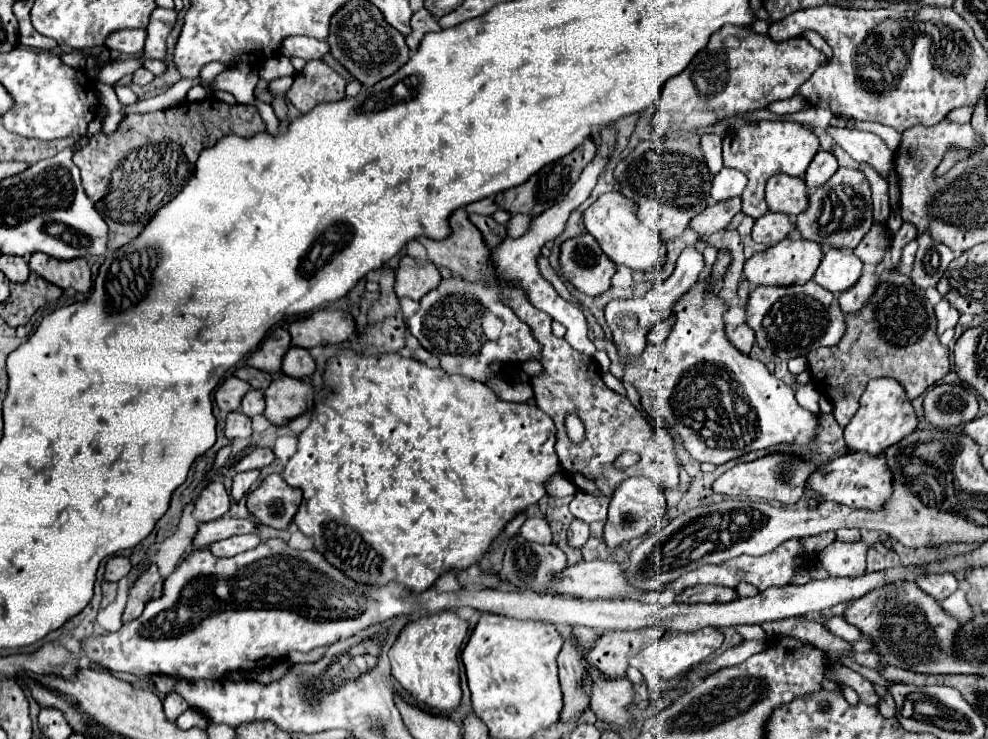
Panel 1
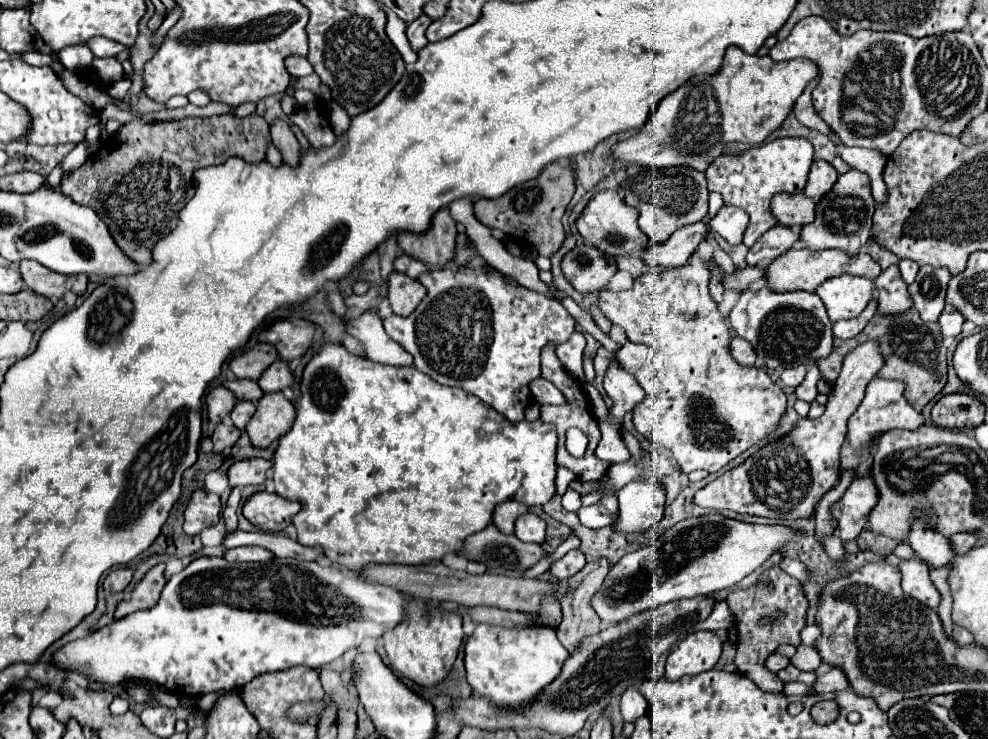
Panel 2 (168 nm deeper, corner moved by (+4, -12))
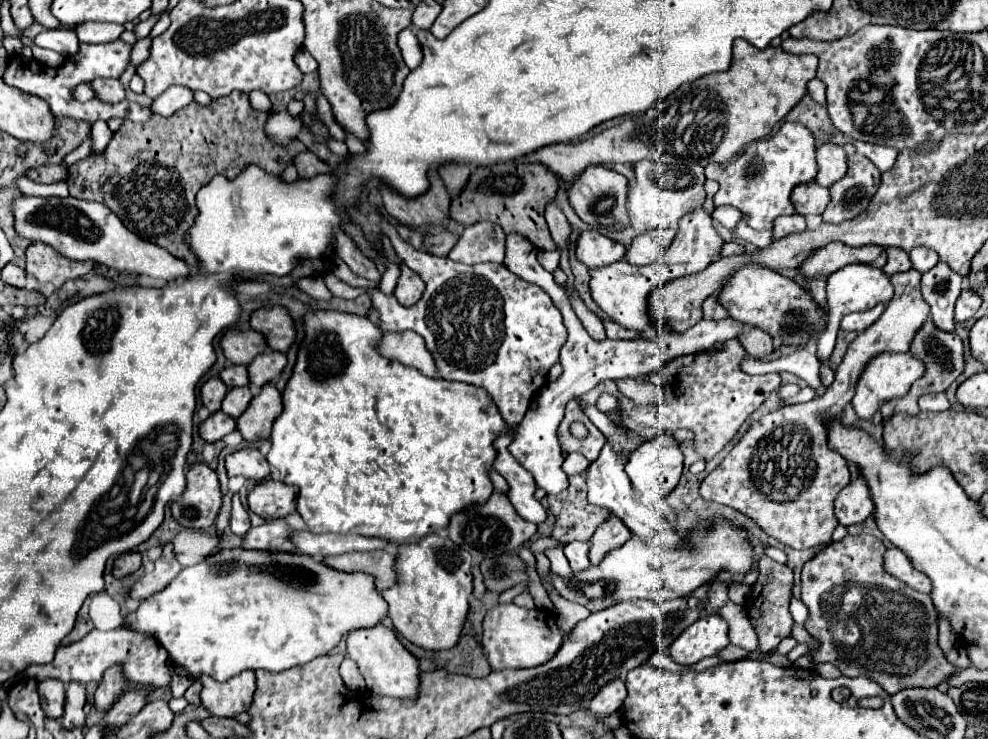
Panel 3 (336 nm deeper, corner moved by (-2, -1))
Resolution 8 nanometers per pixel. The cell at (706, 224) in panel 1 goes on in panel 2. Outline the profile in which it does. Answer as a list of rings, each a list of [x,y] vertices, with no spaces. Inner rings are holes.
[[[703,222],[699,224],[691,224],[687,228],[679,228],[679,232],[671,234],[667,242],[663,242],[661,246],[657,246],[657,250],[653,252],[651,248],[647,248],[641,256],[641,260],[645,264],[651,266],[681,266],[689,260],[689,256],[695,252],[695,248],[699,246],[699,242],[705,240],[709,226],[705,226]]]

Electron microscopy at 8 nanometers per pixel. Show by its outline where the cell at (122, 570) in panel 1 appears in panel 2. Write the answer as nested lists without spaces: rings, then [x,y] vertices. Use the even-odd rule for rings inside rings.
[[[119,568],[119,570],[109,572],[103,582],[105,592],[121,592],[131,582],[131,576],[133,576],[133,570],[129,568]]]

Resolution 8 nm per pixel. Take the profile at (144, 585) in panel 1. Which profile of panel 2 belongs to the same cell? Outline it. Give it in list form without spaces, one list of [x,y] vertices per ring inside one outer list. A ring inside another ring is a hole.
[[[157,564],[153,566],[145,578],[139,582],[139,586],[133,590],[131,598],[127,602],[121,602],[115,610],[115,618],[123,618],[127,614],[133,614],[137,610],[147,610],[151,608],[159,596],[161,596],[161,590],[165,586],[165,564]]]

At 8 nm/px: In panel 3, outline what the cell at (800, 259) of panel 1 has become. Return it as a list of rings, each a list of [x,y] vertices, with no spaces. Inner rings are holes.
[[[837,241],[821,249],[815,249],[815,253],[811,253],[811,257],[801,263],[799,271],[803,273],[805,279],[825,279],[849,263],[867,263],[881,269],[885,261],[887,257],[883,247],[877,247],[877,245],[851,247]]]

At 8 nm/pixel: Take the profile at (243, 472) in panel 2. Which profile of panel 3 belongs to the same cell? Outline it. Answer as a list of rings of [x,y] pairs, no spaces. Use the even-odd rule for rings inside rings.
[[[259,449],[235,451],[235,453],[227,455],[225,465],[227,465],[227,475],[229,477],[243,475],[247,479],[261,481],[269,475],[269,463],[267,463],[265,455],[259,453]]]

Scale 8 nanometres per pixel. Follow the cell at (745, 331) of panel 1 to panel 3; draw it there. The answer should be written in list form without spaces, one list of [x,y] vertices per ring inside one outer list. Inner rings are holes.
[[[753,327],[753,329],[745,331],[743,335],[739,335],[739,343],[747,351],[747,355],[751,355],[755,359],[763,359],[773,351],[771,337],[765,331],[757,329],[757,327]]]

